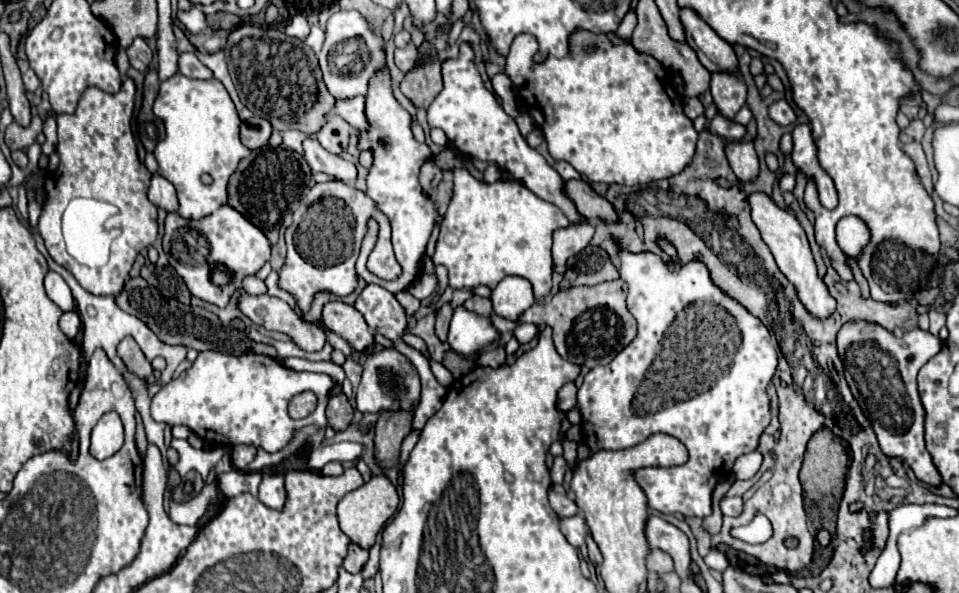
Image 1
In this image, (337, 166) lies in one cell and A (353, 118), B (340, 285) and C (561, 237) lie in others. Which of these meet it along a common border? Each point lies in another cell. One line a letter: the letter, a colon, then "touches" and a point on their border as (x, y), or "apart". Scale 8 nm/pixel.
A: apart
B: touches (344, 182)
C: apart

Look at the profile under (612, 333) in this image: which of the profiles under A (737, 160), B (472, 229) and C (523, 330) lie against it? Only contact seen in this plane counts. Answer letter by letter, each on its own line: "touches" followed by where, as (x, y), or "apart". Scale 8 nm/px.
A: apart
B: touches (545, 297)
C: touches (527, 322)

